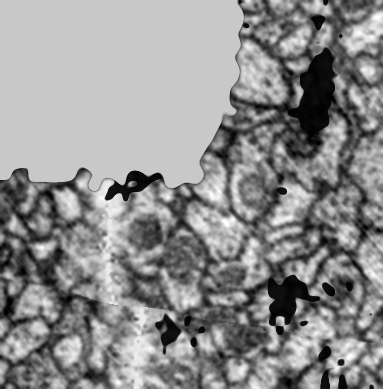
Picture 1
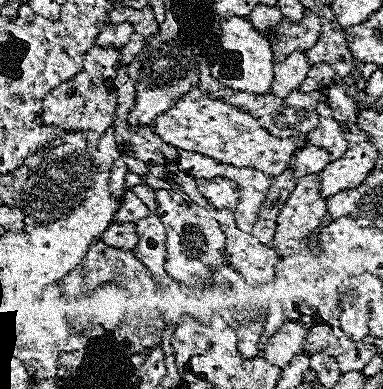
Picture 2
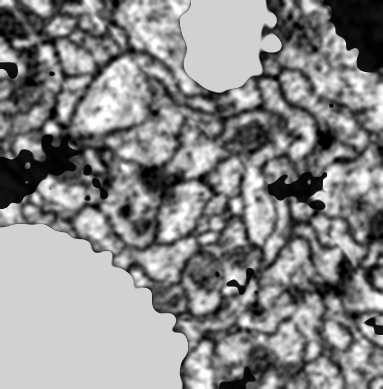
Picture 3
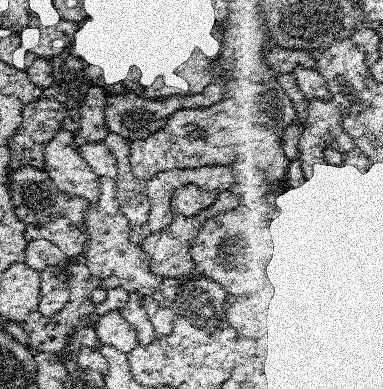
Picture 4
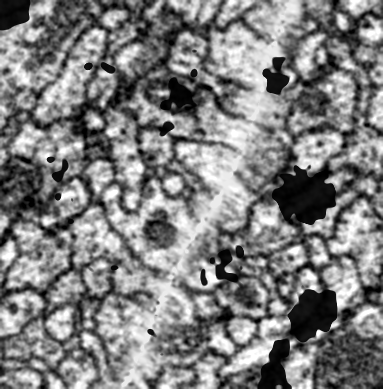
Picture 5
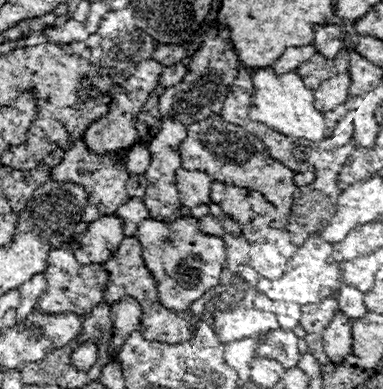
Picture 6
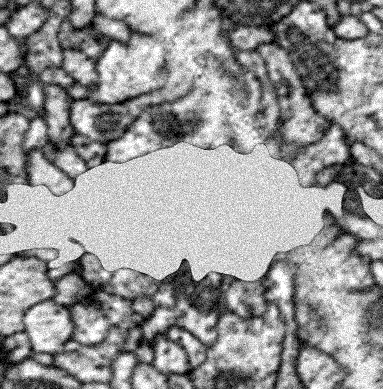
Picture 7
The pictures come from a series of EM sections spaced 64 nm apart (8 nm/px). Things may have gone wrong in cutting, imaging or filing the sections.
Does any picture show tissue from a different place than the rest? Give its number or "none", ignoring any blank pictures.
none

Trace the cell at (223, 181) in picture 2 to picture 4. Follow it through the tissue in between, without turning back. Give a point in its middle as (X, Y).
(188, 200)

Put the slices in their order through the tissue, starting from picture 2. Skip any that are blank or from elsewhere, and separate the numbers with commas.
2, 4, 7, 6, 5, 1, 3

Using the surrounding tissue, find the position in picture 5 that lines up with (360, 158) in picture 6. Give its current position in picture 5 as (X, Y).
(307, 104)

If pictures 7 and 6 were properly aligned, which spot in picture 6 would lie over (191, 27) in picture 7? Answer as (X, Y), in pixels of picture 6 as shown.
(223, 39)

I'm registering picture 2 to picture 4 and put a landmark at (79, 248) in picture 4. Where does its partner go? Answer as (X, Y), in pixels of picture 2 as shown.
(325, 248)

